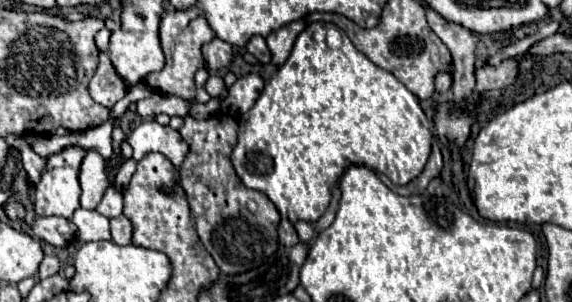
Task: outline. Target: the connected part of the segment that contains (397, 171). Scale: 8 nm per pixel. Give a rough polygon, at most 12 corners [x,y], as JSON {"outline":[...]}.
{"outline":[[310,23],[240,119],[232,165],[316,223],[352,163],[406,185],[433,123]]}

